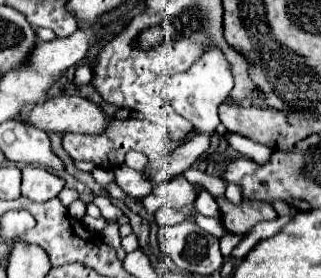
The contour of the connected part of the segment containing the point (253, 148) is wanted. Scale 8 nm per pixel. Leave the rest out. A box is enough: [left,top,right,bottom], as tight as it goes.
[227,133,273,163]

